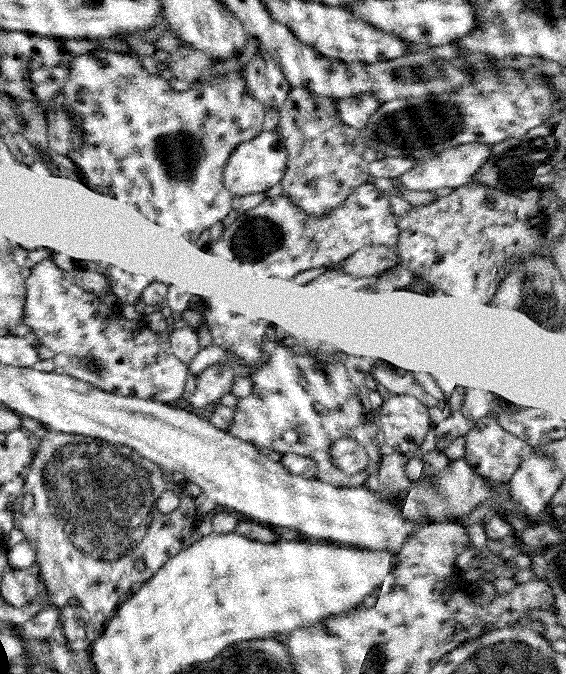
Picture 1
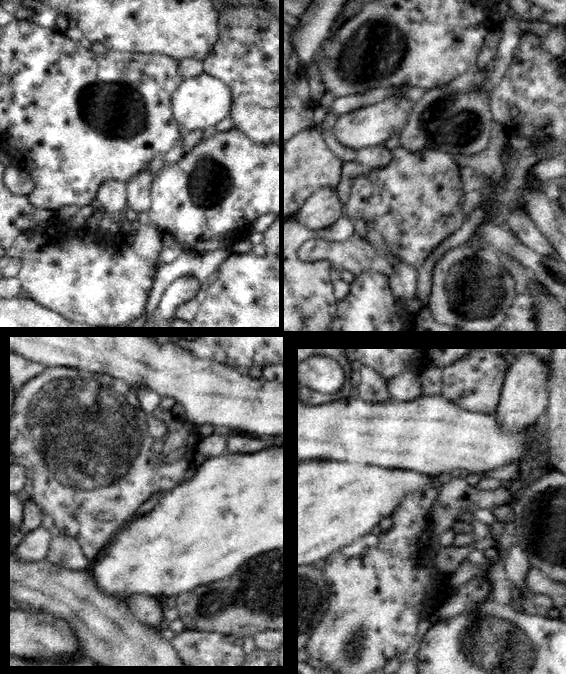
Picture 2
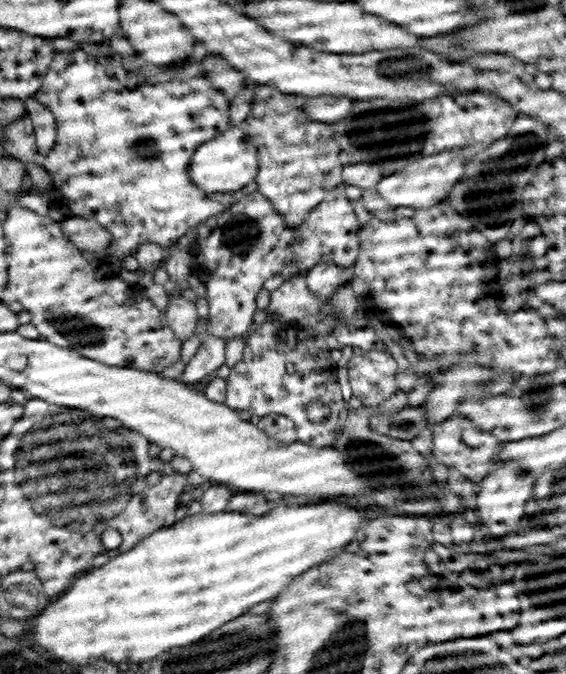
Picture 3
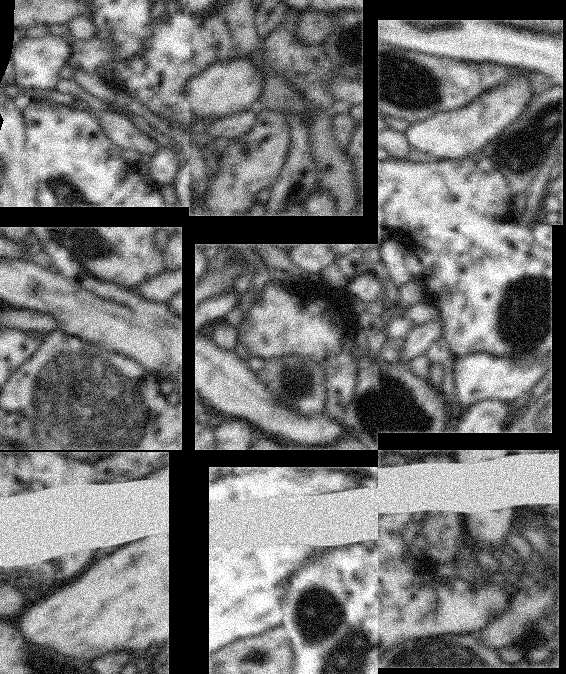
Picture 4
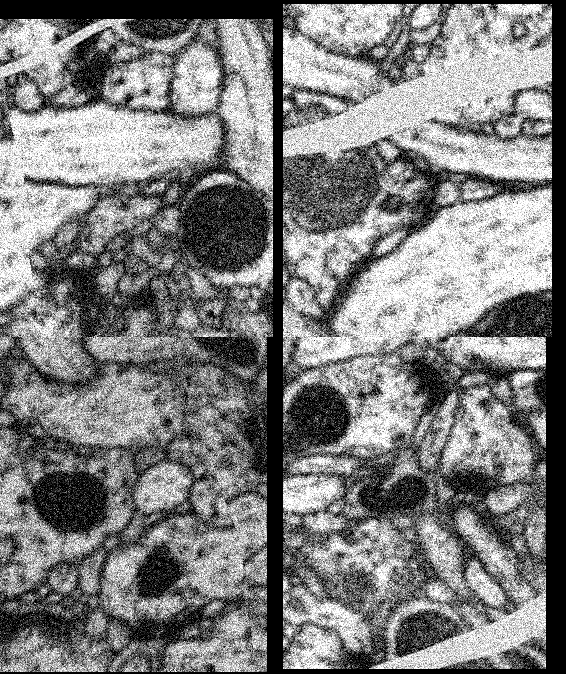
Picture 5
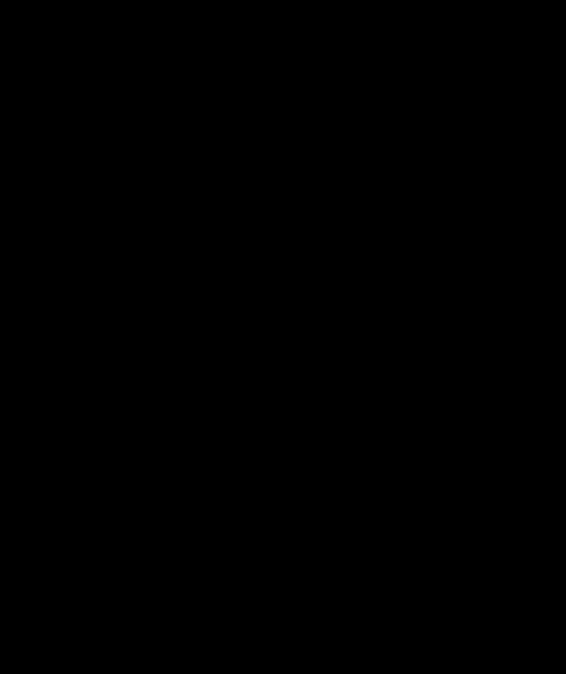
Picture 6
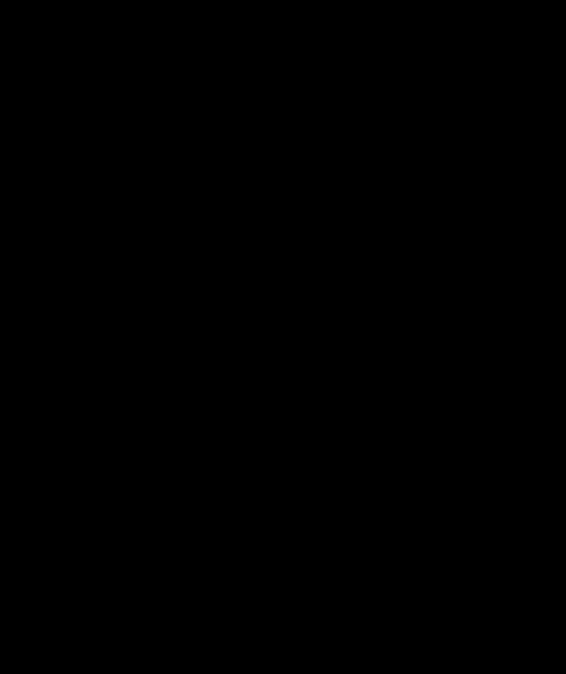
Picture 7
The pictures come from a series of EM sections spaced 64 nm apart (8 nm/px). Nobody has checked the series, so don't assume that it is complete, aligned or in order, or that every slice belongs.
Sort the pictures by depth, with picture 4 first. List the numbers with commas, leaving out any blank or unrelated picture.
4, 3, 1, 2, 5

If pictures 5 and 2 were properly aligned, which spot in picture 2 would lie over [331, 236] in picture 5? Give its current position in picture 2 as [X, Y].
[101, 494]

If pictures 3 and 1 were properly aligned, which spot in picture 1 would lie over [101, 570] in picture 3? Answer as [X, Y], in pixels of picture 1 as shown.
[134, 596]

